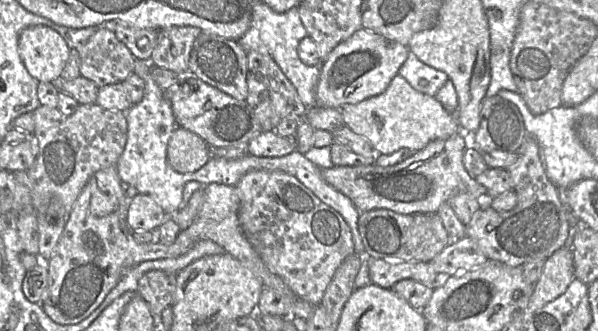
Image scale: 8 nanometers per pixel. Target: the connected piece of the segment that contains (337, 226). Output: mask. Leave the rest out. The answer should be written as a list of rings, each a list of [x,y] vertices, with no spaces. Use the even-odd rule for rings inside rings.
[[[253,170],[235,185],[239,195],[240,227],[268,269],[280,276],[301,299],[317,307],[335,271],[354,251],[349,225],[333,208],[323,203],[297,178],[282,171]]]

